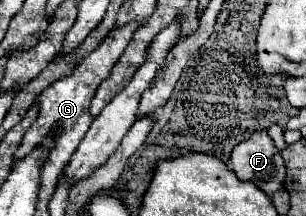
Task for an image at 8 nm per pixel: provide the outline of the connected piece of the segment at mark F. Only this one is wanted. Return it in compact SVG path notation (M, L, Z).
M267 132L251 134L249 140L231 152L231 168L239 180L253 182L267 196L285 182L285 164Z

